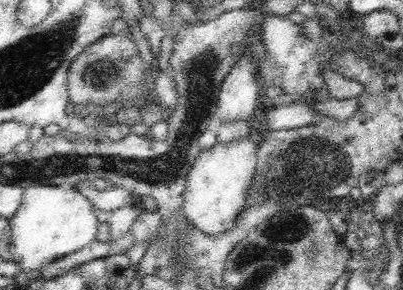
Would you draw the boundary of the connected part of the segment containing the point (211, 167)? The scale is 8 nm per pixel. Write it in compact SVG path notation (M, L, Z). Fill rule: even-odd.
M245 137L235 143L217 141L214 146L202 150L189 170L182 193L182 210L189 224L211 236L233 227L256 172L258 148L249 137Z

